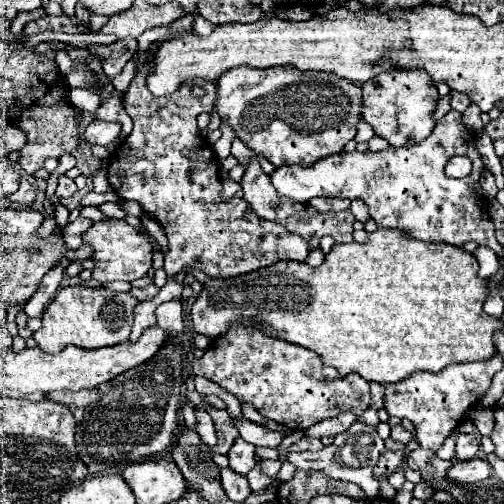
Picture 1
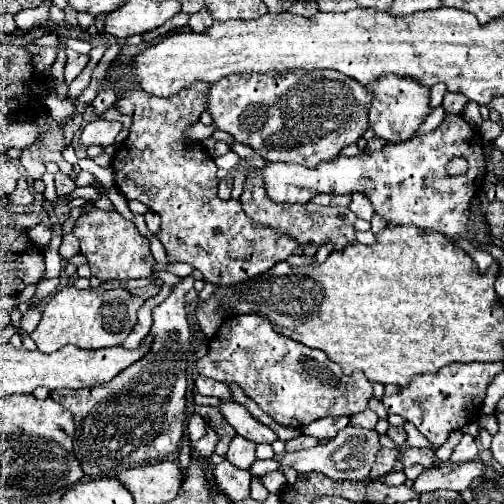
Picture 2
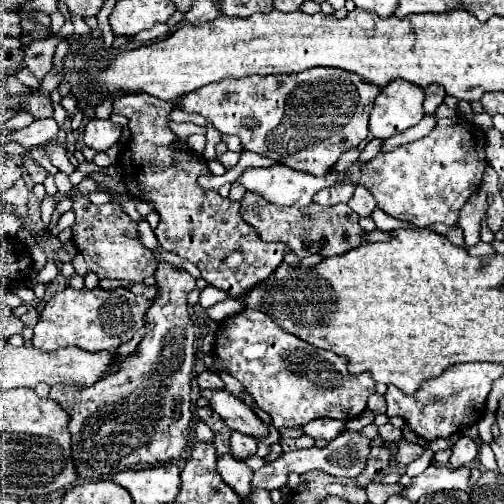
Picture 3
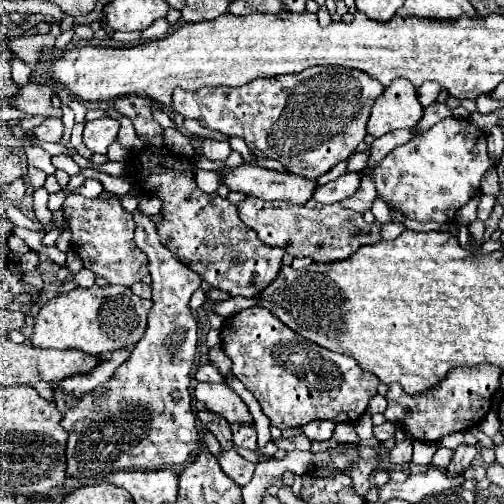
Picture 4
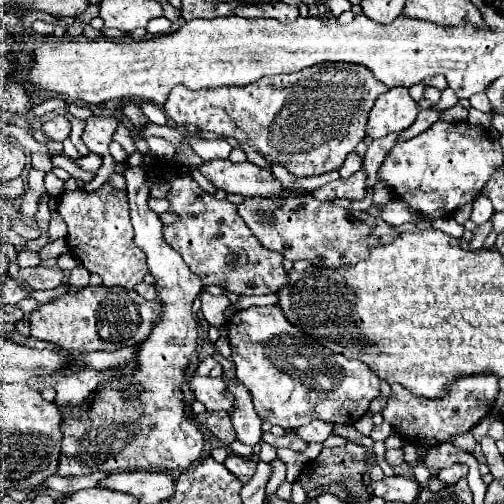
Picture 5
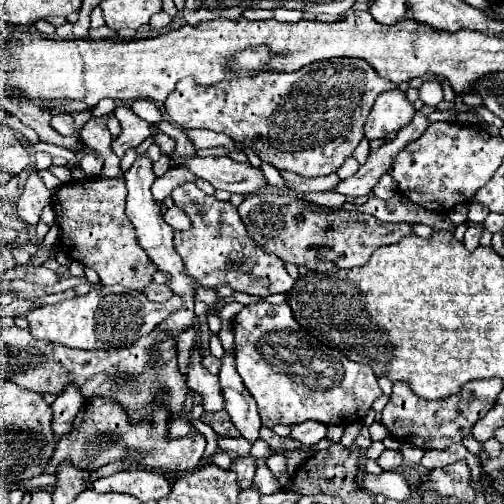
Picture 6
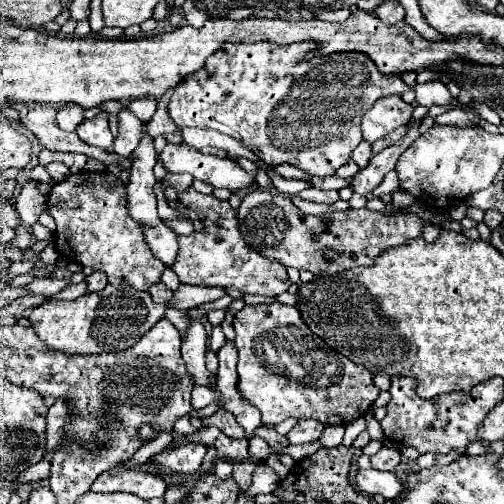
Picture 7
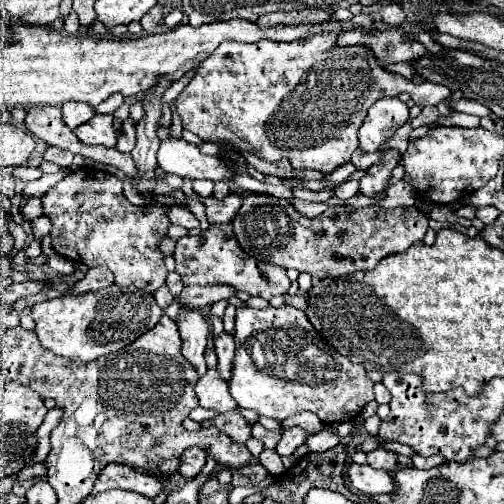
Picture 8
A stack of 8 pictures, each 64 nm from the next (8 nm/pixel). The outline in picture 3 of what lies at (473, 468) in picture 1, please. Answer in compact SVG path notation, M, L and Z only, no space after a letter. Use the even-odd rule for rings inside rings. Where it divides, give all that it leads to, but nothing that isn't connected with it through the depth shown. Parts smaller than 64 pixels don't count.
M430 464L422 474L412 478L412 484L406 486L404 496L412 502L418 502L420 496L430 494L430 492L438 492L438 490L468 492L470 490L468 480L470 480L470 468L468 466L452 468L452 466Z

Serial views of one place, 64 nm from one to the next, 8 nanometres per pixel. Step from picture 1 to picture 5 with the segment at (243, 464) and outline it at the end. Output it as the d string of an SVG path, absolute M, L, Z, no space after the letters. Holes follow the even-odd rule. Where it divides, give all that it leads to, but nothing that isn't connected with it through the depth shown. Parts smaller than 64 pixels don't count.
M226 382L230 392L236 396L236 408L232 410L232 426L236 430L236 440L240 440L246 446L256 446L262 438L260 424L262 420L258 418L250 392L240 384L240 382Z

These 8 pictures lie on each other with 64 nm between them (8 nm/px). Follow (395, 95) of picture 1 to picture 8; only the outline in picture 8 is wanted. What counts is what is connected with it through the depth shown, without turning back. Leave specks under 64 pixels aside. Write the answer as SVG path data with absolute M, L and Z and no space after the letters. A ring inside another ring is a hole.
M398 98L378 100L360 126L360 148L376 152L404 122L408 122L408 106L404 102Z

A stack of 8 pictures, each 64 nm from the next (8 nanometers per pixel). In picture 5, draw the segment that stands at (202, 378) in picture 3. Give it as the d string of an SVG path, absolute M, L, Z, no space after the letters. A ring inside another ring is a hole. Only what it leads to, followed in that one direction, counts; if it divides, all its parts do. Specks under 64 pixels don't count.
M210 356L200 366L196 368L196 376L212 376L212 378L222 378L222 366Z

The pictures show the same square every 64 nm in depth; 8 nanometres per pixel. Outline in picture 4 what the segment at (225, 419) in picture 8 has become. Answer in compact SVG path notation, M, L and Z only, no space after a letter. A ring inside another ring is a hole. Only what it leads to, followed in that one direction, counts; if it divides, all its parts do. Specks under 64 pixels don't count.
M202 410L202 412L198 412L198 420L204 424L204 428L208 428L216 436L216 440L220 442L220 448L222 450L230 450L234 446L232 444L230 424L222 416L216 416L210 410Z

